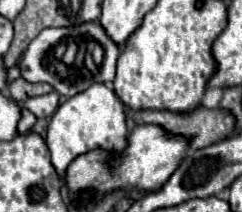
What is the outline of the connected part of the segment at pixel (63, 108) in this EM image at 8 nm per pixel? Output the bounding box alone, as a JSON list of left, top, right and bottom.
[46,85,128,183]

